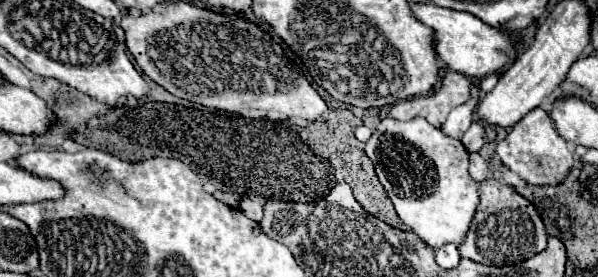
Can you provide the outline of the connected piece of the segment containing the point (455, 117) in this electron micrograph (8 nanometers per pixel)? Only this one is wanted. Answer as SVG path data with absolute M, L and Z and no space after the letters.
M470 82L470 100L466 104L460 104L456 106L450 116L448 116L448 122L442 126L442 132L460 140L464 136L464 132L470 128L472 120L474 120L474 110L480 102L480 88L476 82Z

